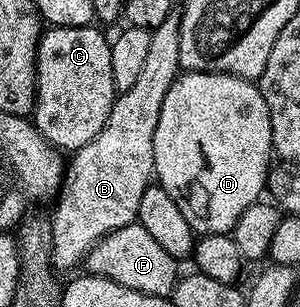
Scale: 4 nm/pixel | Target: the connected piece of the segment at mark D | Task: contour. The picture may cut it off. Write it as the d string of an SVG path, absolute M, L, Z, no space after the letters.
M184 71L169 86L169 94L165 94L165 102L161 102L161 118L157 118L157 130L153 134L153 158L155 159L155 176L158 187L163 188L169 198L185 214L185 218L195 229L196 233L208 232L230 233L234 229L237 218L249 210L249 206L260 203L263 187L267 184L267 167L273 161L273 149L271 146L271 119L269 118L269 106L265 98L259 93L258 87L252 81L243 80L240 76L230 76L228 72L188 72Z

